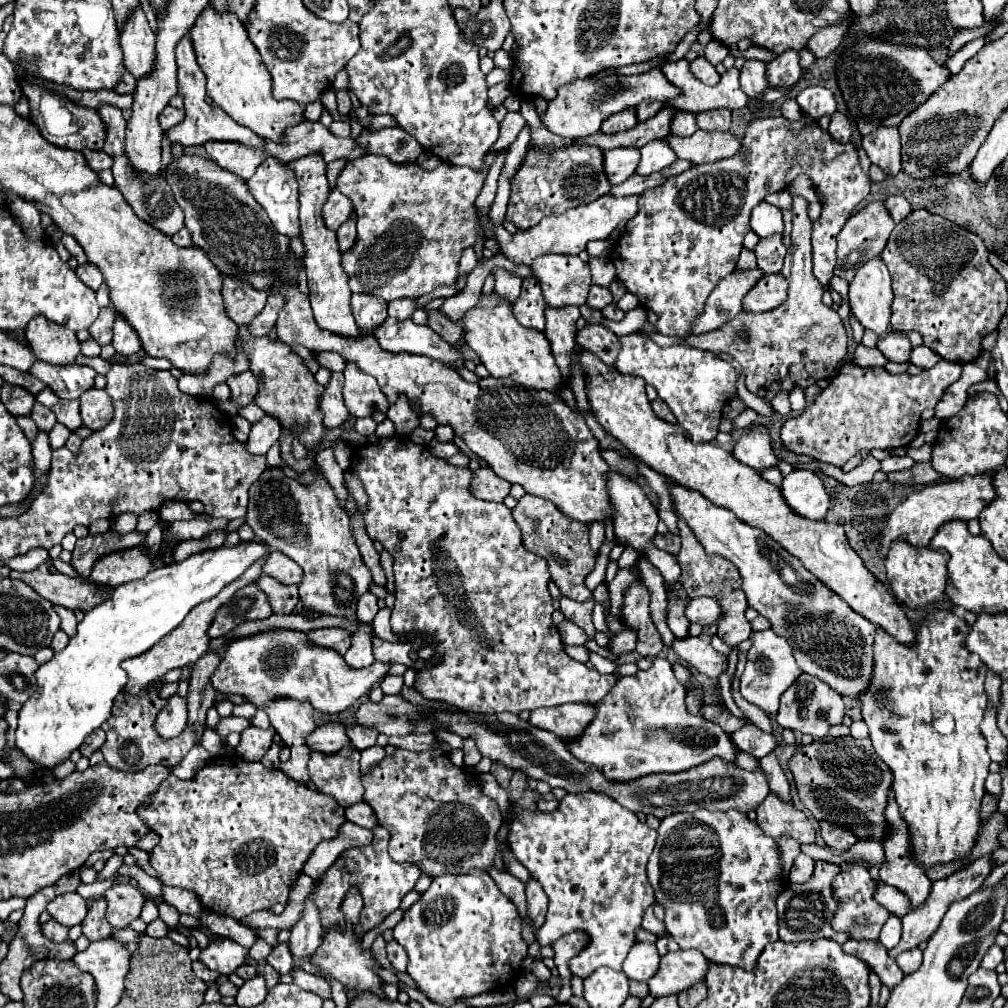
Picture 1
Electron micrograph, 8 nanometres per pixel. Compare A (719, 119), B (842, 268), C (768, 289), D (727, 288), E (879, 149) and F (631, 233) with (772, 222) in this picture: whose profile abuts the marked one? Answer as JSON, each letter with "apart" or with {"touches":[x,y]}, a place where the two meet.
{"A":"apart","B":"apart","C":"apart","D":"apart","E":"apart","F":{"touches":[751,213]}}

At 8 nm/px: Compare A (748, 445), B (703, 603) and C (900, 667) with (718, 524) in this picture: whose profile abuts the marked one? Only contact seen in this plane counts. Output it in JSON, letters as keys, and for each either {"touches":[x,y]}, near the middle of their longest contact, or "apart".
{"A":"apart","B":"apart","C":{"touches":[873,663]}}

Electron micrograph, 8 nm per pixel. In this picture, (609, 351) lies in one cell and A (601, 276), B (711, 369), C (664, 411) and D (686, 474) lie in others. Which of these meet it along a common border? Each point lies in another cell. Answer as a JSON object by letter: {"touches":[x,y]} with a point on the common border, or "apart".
{"A":"apart","B":{"touches":[618,350]},"C":"apart","D":{"touches":[597,356]}}

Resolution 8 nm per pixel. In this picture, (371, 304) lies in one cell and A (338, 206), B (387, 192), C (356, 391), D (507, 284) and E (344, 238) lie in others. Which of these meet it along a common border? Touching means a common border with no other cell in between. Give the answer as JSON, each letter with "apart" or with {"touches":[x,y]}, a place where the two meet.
{"A":"apart","B":{"touches":[371,294]},"C":"apart","D":"apart","E":"apart"}

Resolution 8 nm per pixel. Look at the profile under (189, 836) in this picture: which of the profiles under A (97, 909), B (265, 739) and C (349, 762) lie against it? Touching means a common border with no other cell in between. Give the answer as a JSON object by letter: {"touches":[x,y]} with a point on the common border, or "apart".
{"A":"apart","B":{"touches":[246,760]},"C":{"touches":[327,795]}}

